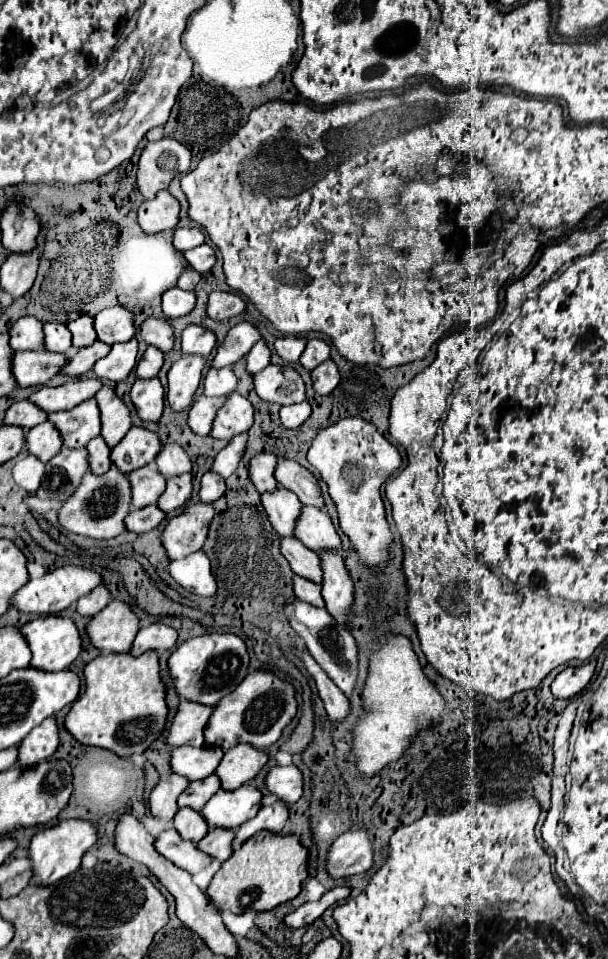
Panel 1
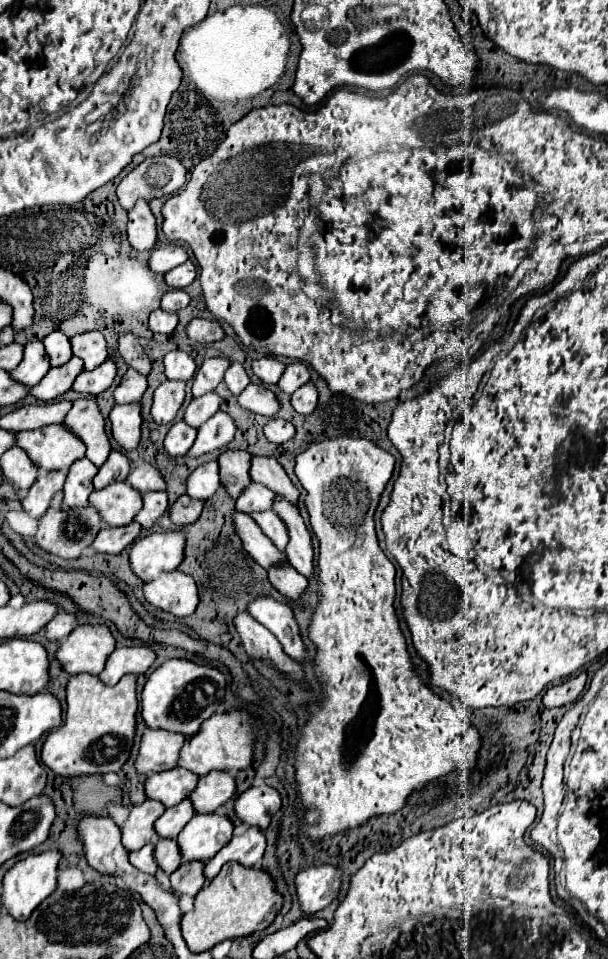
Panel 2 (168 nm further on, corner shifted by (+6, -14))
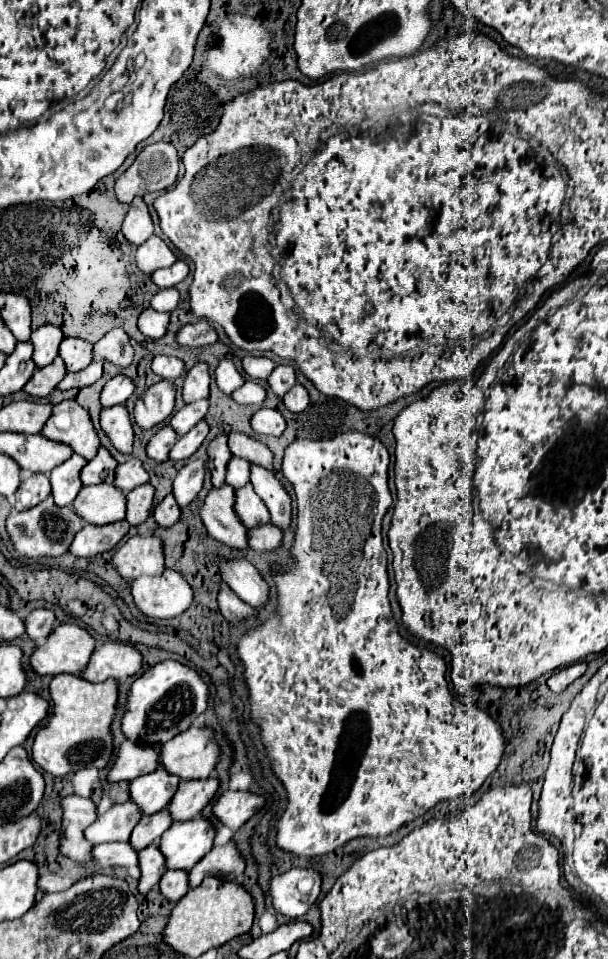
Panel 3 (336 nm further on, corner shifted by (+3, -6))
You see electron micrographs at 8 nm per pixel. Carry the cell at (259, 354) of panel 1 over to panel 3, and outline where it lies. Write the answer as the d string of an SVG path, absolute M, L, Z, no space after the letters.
M220 360L216 370L214 370L214 378L216 378L216 384L218 388L224 392L224 394L232 394L242 382L242 374L236 370L234 362L232 360Z

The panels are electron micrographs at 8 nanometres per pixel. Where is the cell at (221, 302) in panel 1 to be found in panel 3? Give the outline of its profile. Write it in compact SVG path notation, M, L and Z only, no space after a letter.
M200 320L200 322L194 322L194 324L186 324L184 328L180 328L180 332L176 334L176 342L180 346L188 346L188 348L198 348L198 346L208 346L208 344L214 344L218 340L218 334L216 330Z

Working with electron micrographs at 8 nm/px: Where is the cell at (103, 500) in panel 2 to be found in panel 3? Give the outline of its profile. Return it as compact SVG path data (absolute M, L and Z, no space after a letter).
M112 484L86 486L74 498L72 508L88 524L112 524L124 520L126 516L126 494L122 494Z

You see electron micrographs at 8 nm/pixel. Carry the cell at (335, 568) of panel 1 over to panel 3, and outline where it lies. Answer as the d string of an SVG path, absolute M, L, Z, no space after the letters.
M258 464L250 466L250 482L254 486L254 492L266 504L266 508L270 512L270 522L282 530L288 528L292 498L284 490L284 486L274 478L274 474L268 468L262 468Z

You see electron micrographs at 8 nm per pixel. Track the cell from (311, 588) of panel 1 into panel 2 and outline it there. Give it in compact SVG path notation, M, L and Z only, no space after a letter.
M289 564L269 568L269 580L289 600L299 600L305 594L307 584L309 584L307 578L301 576L299 572L295 572L295 568L291 568Z

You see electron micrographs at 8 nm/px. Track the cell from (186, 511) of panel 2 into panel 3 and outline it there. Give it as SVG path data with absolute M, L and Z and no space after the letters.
M168 494L152 512L152 518L158 526L172 526L178 520L178 516L180 516L180 508L172 494Z

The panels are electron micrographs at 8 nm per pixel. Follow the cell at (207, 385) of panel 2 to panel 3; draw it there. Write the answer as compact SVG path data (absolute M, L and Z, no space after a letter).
M198 362L194 368L190 368L186 372L184 386L182 386L182 400L184 400L184 404L208 398L208 384L210 384L208 366L204 362Z

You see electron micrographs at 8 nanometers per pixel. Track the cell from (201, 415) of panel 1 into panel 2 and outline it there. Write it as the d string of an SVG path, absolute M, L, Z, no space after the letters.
M175 422L165 436L165 450L171 456L185 456L191 450L191 444L195 442L197 428L191 428L187 422Z

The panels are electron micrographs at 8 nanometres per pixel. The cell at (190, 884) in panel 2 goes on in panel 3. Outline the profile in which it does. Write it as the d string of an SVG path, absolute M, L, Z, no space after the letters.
M178 870L166 872L162 876L162 880L158 882L158 890L168 902L176 904L188 890L188 874L186 872L178 872Z

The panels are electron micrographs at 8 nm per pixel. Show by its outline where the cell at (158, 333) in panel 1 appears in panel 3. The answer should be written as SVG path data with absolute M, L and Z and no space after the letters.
M114 328L106 336L102 336L94 344L94 360L98 358L110 364L116 364L120 368L126 368L134 358L134 350L130 346L128 334L122 328Z

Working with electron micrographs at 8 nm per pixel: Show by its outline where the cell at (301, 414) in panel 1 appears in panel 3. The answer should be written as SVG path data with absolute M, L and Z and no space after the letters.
M260 408L252 418L250 418L250 426L254 432L264 434L264 436L280 436L286 428L286 422L282 418L282 414L278 410L270 410L270 408Z

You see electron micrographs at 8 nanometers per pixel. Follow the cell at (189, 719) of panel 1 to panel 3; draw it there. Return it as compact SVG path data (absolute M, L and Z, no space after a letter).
M122 742L118 758L106 774L108 782L130 782L142 774L150 774L158 768L158 746L142 746L138 742Z

